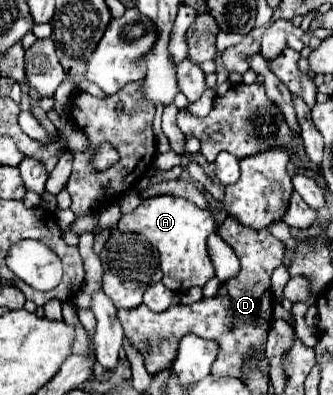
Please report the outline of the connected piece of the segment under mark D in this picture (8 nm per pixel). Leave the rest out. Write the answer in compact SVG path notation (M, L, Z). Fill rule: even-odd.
M226 218L218 228L218 234L226 244L232 246L234 254L240 260L240 274L222 282L220 292L212 298L202 298L190 306L176 304L164 312L152 312L148 306L136 306L132 310L118 310L118 320L122 322L124 332L132 338L136 348L144 354L146 370L168 368L164 364L172 364L178 354L178 342L186 334L196 334L206 340L220 342L220 354L216 356L216 364L212 366L212 376L228 376L228 378L244 378L242 366L246 358L254 352L258 368L268 376L270 360L266 358L266 336L272 322L272 290L270 276L282 264L284 244L270 234L270 230L250 230L238 224L234 218Z

